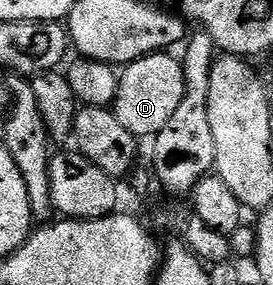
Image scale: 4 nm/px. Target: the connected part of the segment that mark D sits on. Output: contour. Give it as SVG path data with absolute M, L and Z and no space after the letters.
M154 53L144 55L128 64L120 72L117 81L117 95L113 98L111 110L113 116L127 129L127 133L138 137L156 137L171 121L175 109L179 109L179 101L185 92L185 64L173 53Z

